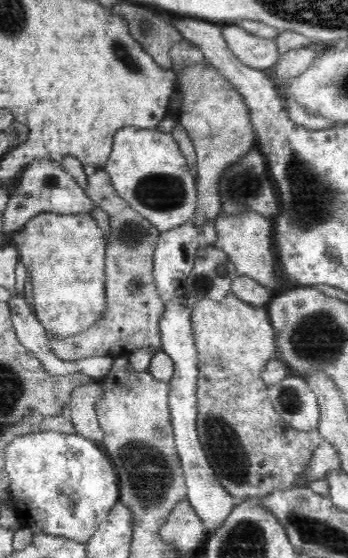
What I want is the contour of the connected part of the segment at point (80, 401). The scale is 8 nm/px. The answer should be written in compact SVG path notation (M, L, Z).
M94 380L92 384L76 388L71 396L71 421L74 432L94 442L101 442L105 432L100 426L94 404L99 397L100 381Z

